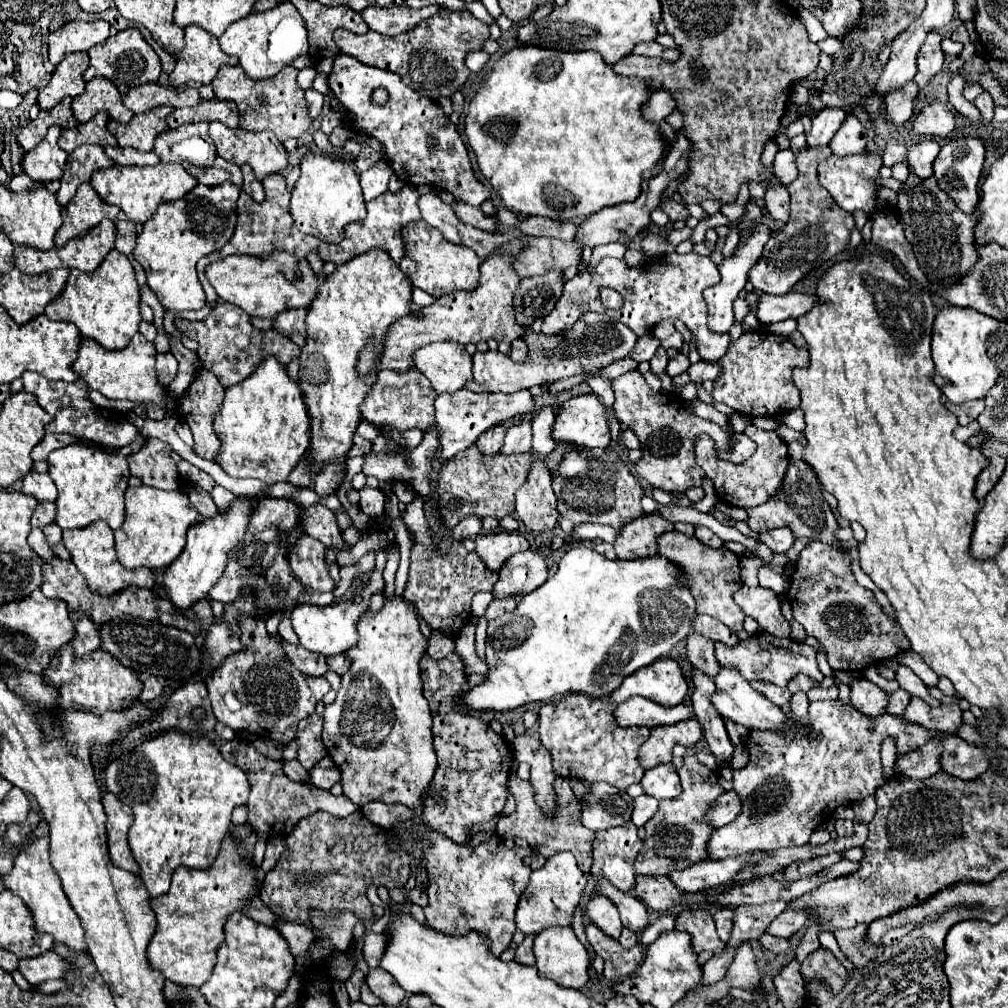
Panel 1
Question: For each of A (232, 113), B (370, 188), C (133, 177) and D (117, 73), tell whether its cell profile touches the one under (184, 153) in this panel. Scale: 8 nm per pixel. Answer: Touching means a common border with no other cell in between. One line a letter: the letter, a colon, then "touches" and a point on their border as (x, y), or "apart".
A: touches (190, 123)
B: apart
C: touches (172, 162)
D: apart

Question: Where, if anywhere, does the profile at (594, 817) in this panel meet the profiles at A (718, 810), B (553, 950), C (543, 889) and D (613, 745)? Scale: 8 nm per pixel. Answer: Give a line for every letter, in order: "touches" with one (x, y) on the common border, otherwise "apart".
A: apart
B: apart
C: apart
D: touches (609, 783)

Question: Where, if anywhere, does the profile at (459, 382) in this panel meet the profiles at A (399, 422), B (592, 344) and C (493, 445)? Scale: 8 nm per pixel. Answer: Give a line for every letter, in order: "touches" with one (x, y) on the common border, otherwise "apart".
A: touches (428, 380)
B: touches (472, 373)
C: apart

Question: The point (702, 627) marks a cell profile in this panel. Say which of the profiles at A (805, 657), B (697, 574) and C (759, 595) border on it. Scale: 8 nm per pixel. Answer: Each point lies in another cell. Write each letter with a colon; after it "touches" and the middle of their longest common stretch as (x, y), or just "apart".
A: touches (726, 643)
B: touches (719, 620)
C: apart

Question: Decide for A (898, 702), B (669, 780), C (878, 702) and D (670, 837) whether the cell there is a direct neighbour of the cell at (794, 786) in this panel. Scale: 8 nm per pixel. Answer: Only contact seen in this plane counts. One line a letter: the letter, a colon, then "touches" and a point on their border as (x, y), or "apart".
A: touches (893, 714)
B: apart
C: touches (865, 713)
D: touches (706, 844)

